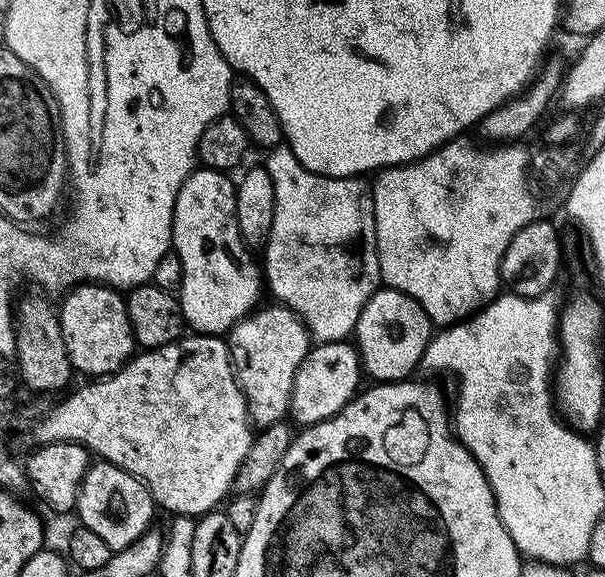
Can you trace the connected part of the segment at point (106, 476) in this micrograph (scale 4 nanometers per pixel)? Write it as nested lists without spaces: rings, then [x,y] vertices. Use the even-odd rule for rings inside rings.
[[[98,459],[91,464],[82,480],[78,492],[77,513],[82,520],[79,522],[85,528],[96,531],[96,535],[100,535],[100,539],[104,539],[104,543],[108,543],[112,551],[117,551],[128,548],[148,532],[151,528],[150,520],[156,514],[156,506],[144,482],[128,471]]]

